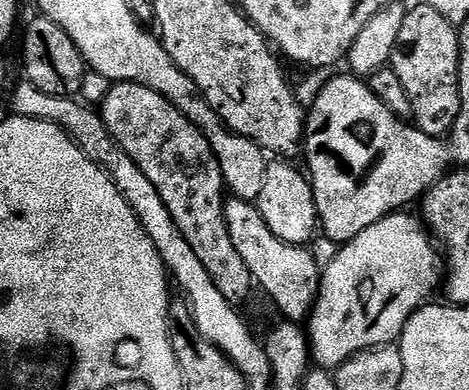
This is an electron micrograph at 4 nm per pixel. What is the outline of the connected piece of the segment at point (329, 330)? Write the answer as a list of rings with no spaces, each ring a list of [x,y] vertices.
[[[397,211],[374,223],[374,227],[366,227],[366,231],[362,231],[362,235],[353,241],[343,242],[342,247],[337,248],[340,250],[336,258],[328,266],[323,266],[320,293],[316,296],[306,325],[306,333],[310,338],[310,357],[319,368],[334,371],[358,351],[399,342],[400,333],[409,319],[431,298],[428,296],[435,289],[437,292],[441,288],[441,250],[423,220],[419,216],[411,217],[410,214],[408,211]]]

